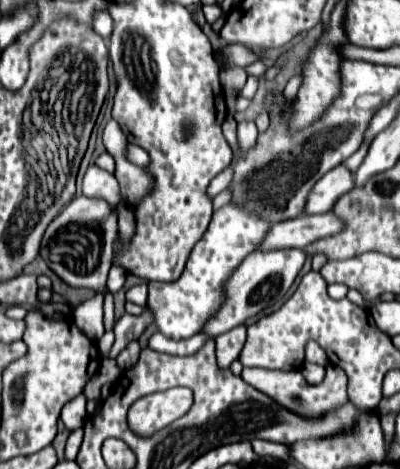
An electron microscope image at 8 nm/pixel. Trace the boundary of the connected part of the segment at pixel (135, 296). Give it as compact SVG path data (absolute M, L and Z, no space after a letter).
M141 283L141 285L131 287L131 289L127 291L127 301L145 307L145 303L147 303L147 283Z

